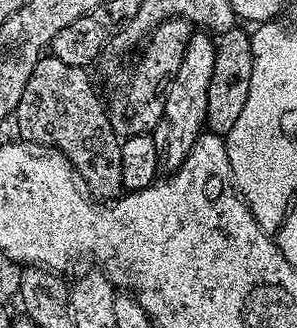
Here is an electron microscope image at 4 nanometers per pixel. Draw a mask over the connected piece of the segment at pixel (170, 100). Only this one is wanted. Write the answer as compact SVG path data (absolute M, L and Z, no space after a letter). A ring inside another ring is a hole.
M204 30L192 33L178 72L174 74L172 80L168 81L168 87L164 89L162 116L151 133L155 142L155 154L159 154L158 169L176 170L180 168L181 163L187 158L191 146L195 146L198 136L205 128L207 86L211 86L211 70L215 68L216 53L217 45L210 33Z

